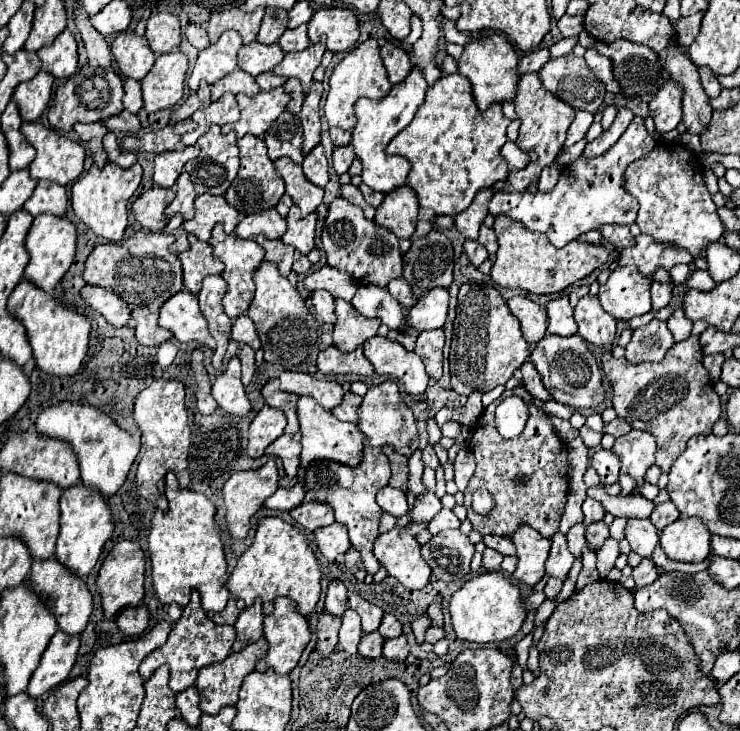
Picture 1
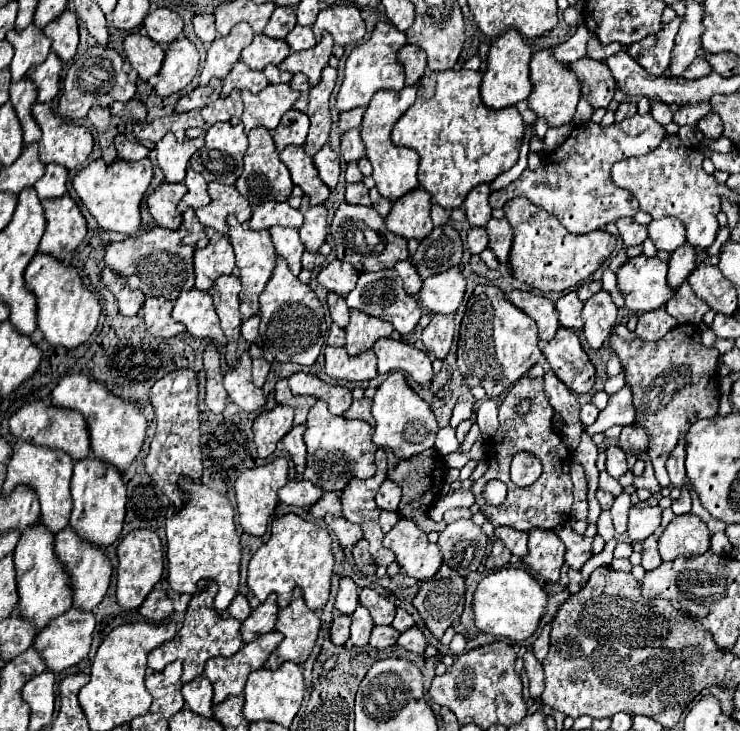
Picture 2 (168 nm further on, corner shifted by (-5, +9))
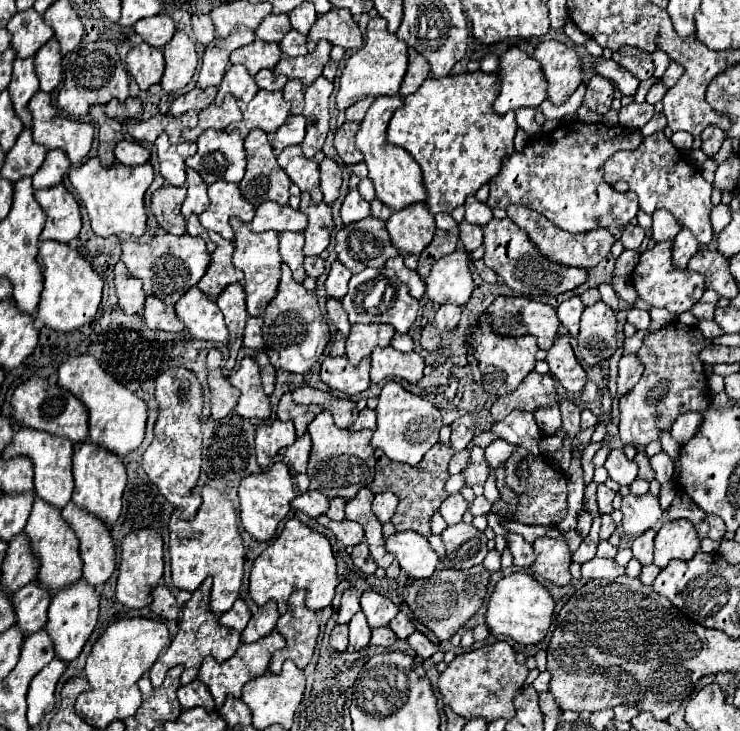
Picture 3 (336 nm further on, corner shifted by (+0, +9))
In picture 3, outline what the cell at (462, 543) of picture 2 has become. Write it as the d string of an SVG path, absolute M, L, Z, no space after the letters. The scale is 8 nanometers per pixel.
M466 522L448 526L442 534L442 540L446 544L446 558L458 570L480 564L488 552L488 538L484 532Z

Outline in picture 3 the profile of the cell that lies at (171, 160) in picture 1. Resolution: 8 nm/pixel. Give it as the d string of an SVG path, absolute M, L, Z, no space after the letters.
M166 134L156 140L156 154L160 162L160 174L172 186L184 186L186 182L186 158L196 154L196 142L170 144Z

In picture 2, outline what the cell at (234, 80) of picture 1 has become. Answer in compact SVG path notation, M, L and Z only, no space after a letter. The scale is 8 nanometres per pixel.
M239 60L239 62L231 68L231 72L225 76L221 96L225 98L233 88L239 88L239 90L247 88L247 90L251 90L253 94L257 94L257 92L261 92L267 84L269 84L269 82L267 82L267 78L265 78L261 72L251 70L245 62Z

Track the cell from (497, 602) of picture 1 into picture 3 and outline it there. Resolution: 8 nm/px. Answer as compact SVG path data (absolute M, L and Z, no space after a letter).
M514 572L510 576L504 576L496 584L494 594L488 600L486 624L488 624L490 632L496 636L504 634L522 646L532 646L532 644L538 644L546 638L550 624L552 624L554 606L556 606L556 600L538 580L534 580L526 572Z

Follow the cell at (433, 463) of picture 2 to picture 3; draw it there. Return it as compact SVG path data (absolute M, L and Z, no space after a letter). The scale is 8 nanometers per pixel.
M438 442L436 446L432 446L428 450L428 454L424 456L424 460L418 466L406 466L406 464L400 464L400 462L386 458L386 454L382 454L382 450L376 450L376 478L370 484L370 490L374 494L388 490L388 492L394 492L398 496L400 504L398 504L398 510L392 518L392 524L396 526L396 530L414 530L426 538L432 534L430 520L448 496L444 484L450 478L448 462L450 462L452 454L454 452L450 448L450 442Z

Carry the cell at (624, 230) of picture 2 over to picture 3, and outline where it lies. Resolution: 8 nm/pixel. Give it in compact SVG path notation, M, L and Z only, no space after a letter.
M626 226L624 228L624 234L622 234L622 244L624 244L624 248L626 250L636 250L636 248L640 248L640 244L642 244L642 240L644 240L644 228L640 228L640 226Z

